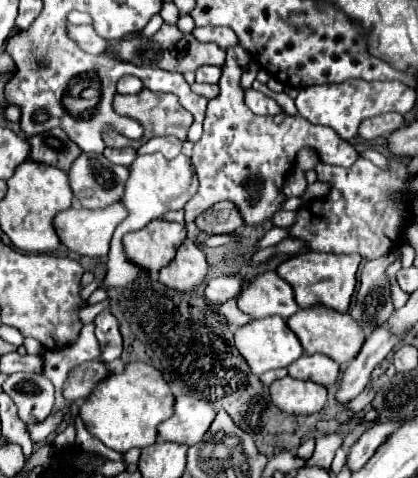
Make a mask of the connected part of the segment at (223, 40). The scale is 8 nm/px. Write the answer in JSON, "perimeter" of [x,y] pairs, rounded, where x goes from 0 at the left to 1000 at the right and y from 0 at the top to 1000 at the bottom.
{"perimeter":[[[493,54],[493,59],[464,59],[459,71],[464,71],[469,84],[478,84],[478,88],[512,88],[512,92],[522,92],[536,105],[569,88],[569,75],[550,59],[507,59],[507,54]]]}

